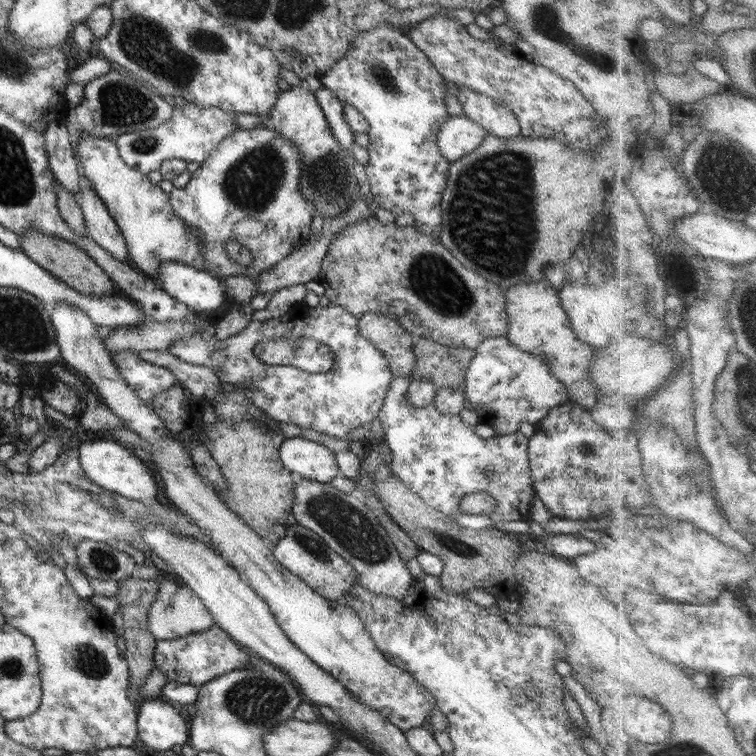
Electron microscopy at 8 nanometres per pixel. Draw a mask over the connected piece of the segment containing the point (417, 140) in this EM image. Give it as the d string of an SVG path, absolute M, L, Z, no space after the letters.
M382 23L374 29L360 31L352 39L346 55L330 65L330 69L319 79L337 100L352 105L369 124L366 133L370 137L367 148L369 162L365 167L368 184L378 207L390 210L394 216L410 212L414 217L412 226L424 234L439 238L442 231L442 193L446 189L451 166L436 145L436 134L450 116L445 104L450 86L443 76L412 39L405 35L404 29Z

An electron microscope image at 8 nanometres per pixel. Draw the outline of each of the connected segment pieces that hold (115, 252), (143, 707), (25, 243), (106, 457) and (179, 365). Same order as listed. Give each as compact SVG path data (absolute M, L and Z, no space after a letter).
M89 180L79 181L79 206L86 220L86 230L91 240L104 248L114 259L131 265L130 255L116 221L108 212L104 201L92 189Z
M150 698L139 705L137 730L139 745L148 746L152 750L172 750L175 744L189 742L189 722L184 718L177 705L164 698Z
M26 228L24 233L20 237L20 241L22 240L21 252L24 252L36 264L40 264L44 270L48 270L52 276L62 280L66 286L74 288L80 294L98 296L98 298L100 296L115 296L119 294L116 285L110 280L104 269L74 243L68 243L66 240L57 237L42 235L42 232L32 230L32 228Z
M96 439L80 443L77 451L84 474L103 489L137 501L150 500L158 496L160 482L156 480L152 470L128 446L117 441Z
M144 350L138 354L142 360L174 373L179 383L190 391L192 397L196 400L202 398L204 402L210 401L212 398L216 398L220 392L223 392L216 371L210 369L210 367L180 360L170 351Z

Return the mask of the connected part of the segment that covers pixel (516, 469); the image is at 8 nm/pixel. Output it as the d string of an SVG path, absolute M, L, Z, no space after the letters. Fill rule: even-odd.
M395 376L392 379L392 383L389 384L389 390L386 392L386 397L384 397L384 403L382 403L382 408L378 411L378 418L380 419L380 424L383 428L383 437L384 441L386 441L386 445L389 446L389 449L392 451L392 462L390 466L390 471L394 475L396 475L412 492L416 493L420 498L430 507L448 515L454 517L454 520L458 522L458 524L462 525L464 528L469 528L473 531L481 531L484 529L494 529L496 524L500 524L500 522L516 522L516 520L524 519L529 520L530 514L530 505L532 505L532 495L535 494L534 488L532 486L532 472L530 470L530 460L528 460L528 438L524 436L524 434L516 431L512 434L508 435L498 435L496 437L492 437L489 439L482 438L480 435L476 434L474 430L474 425L468 425L464 423L462 419L460 419L460 415L446 415L446 413L440 413L432 403L430 405L426 405L426 407L414 407L414 405L410 405L410 401L408 401L407 393L408 386L410 386L410 382L412 381L412 377L406 376ZM477 492L488 492L488 494L492 495L494 499L496 499L496 508L494 508L494 512L492 514L488 514L488 516L476 516L476 514L464 514L464 512L460 512L460 501L467 494L477 493Z

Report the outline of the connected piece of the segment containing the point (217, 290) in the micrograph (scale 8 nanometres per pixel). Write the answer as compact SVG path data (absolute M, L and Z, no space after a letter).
M167 261L155 274L164 291L198 312L218 310L228 297L222 278L188 264Z

